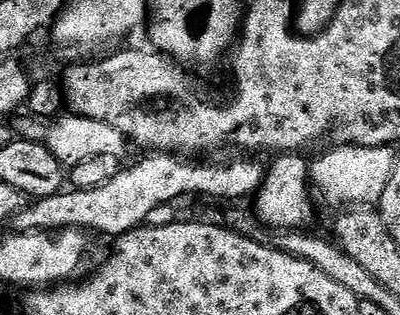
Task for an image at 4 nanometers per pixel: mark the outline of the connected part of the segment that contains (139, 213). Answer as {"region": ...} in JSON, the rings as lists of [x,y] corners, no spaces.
{"region":[[[157,152],[151,153],[149,156],[143,157],[146,158],[143,162],[138,163],[136,166],[130,167],[128,170],[126,168],[119,169],[116,176],[112,176],[112,180],[108,180],[108,184],[100,184],[100,188],[88,188],[87,190],[76,190],[73,188],[63,189],[61,194],[56,196],[48,196],[47,198],[37,199],[33,204],[27,205],[23,209],[22,213],[18,215],[16,219],[17,229],[22,232],[57,232],[59,230],[72,230],[79,229],[85,230],[87,232],[93,232],[95,235],[98,234],[114,234],[113,236],[121,236],[127,234],[130,230],[136,230],[139,226],[146,223],[148,216],[151,214],[151,211],[154,211],[156,208],[161,205],[168,205],[170,203],[177,203],[177,198],[182,198],[185,194],[203,194],[206,198],[246,198],[249,196],[257,195],[258,189],[262,187],[262,179],[264,177],[264,166],[261,166],[258,162],[253,162],[253,157],[250,156],[234,156],[231,162],[202,162],[206,160],[195,160],[190,156],[179,156],[176,154],[160,154]]]}

